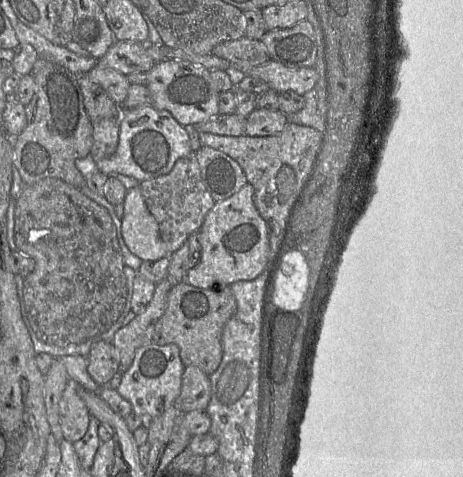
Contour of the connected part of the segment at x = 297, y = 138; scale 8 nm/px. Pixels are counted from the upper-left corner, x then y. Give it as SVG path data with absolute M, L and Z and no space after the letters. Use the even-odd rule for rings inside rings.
M288 122L282 132L273 136L222 136L207 132L199 133L194 125L186 125L184 127L189 136L193 152L197 151L201 146L208 146L223 152L235 160L242 168L247 183L253 186L255 207L266 223L270 261L283 238L292 208L313 171L323 142L323 133L311 127L290 122ZM284 165L291 166L294 170L295 186L288 200L280 204L277 200L275 178L278 170Z

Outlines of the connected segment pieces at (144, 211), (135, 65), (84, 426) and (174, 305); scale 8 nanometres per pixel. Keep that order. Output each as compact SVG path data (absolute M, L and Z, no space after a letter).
M140 186L126 193L121 232L130 252L142 261L157 261L169 256L158 223L145 203Z
M114 41L104 56L97 59L97 67L109 67L124 75L147 73L155 64L146 50L148 43Z
M69 381L59 405L63 438L75 443L82 439L89 427L90 412L79 394L79 385Z
M186 283L174 285L169 291L164 314L155 326L152 343L179 347L184 366L197 366L207 375L216 371L222 360L222 332L236 311L236 300L229 286L219 284L220 292L193 287Z

